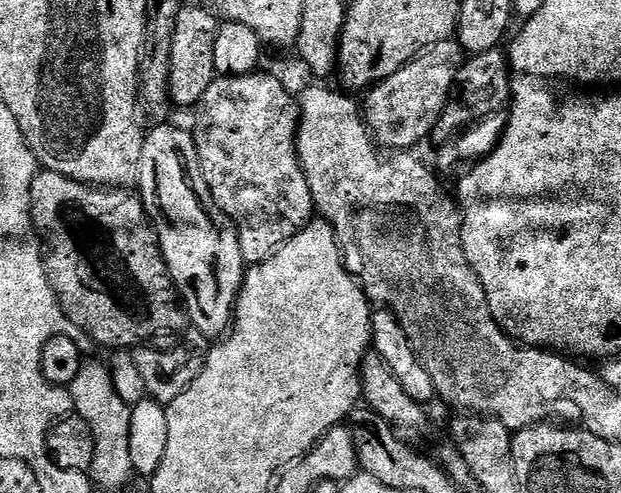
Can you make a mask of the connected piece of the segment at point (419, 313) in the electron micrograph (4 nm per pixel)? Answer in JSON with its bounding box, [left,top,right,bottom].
[298,88,586,433]

